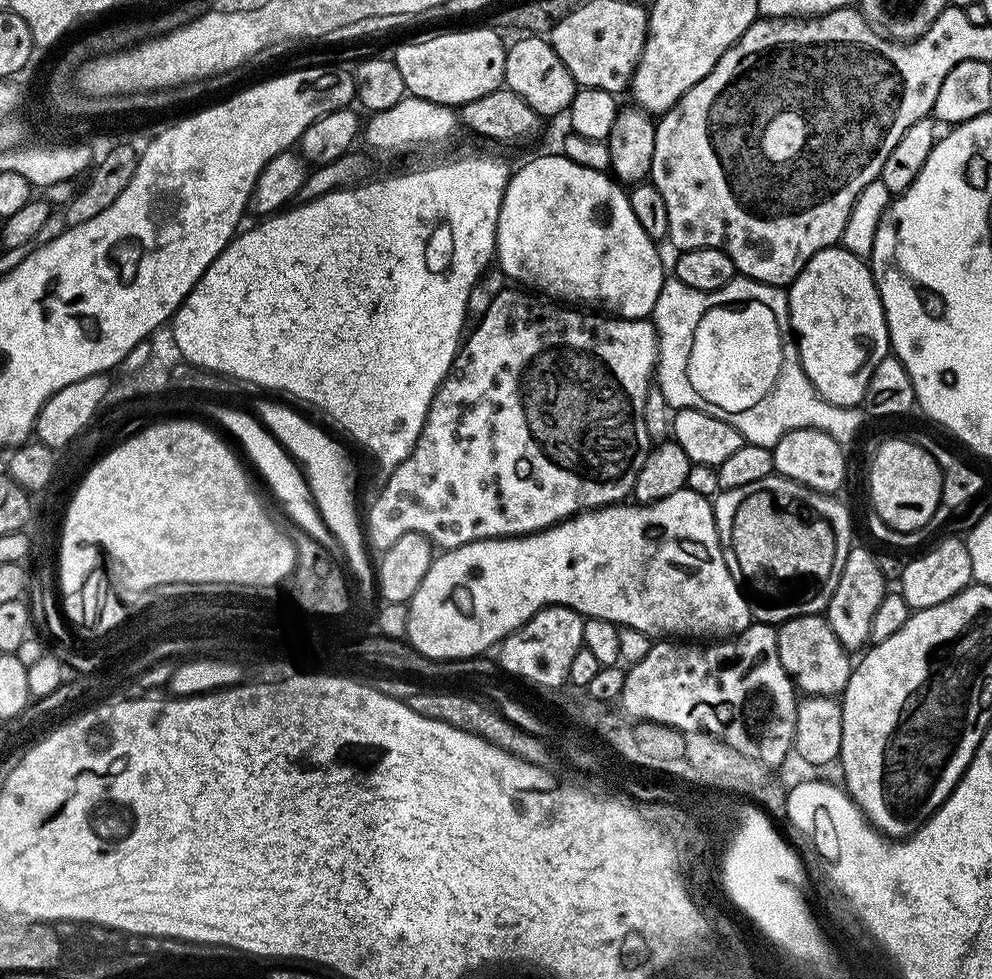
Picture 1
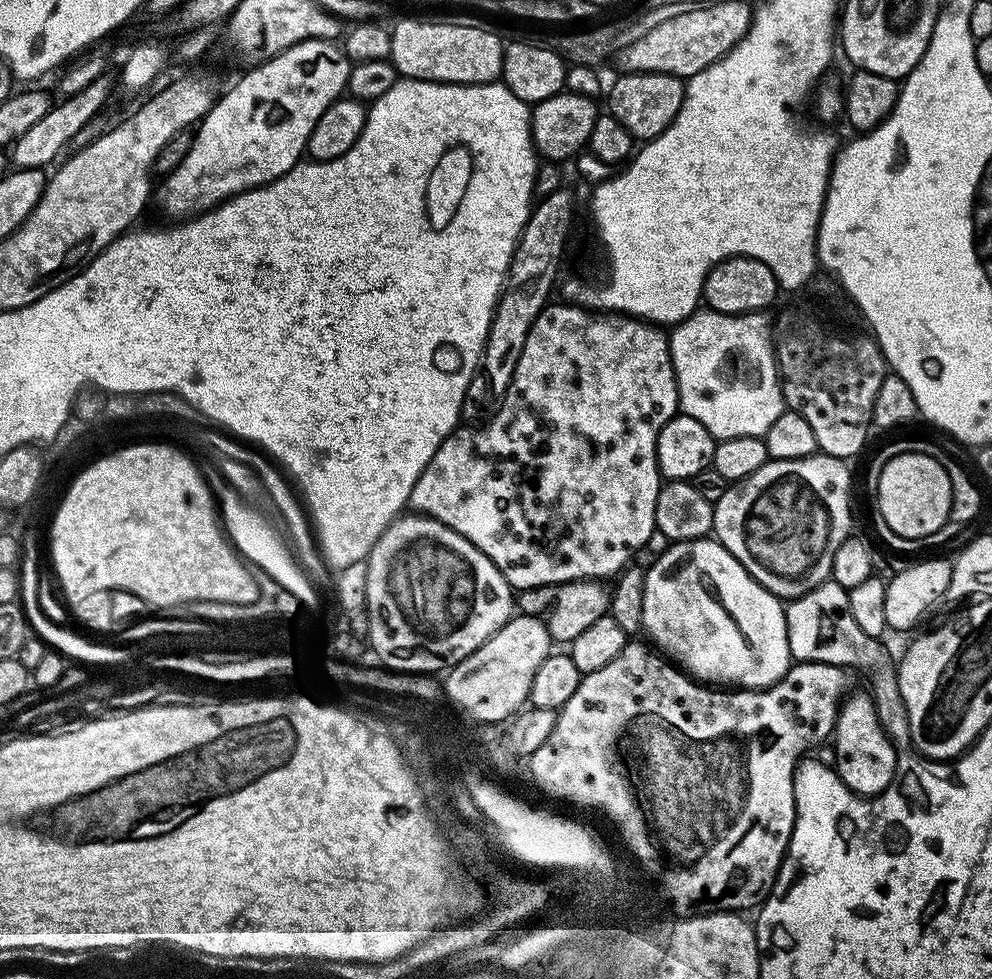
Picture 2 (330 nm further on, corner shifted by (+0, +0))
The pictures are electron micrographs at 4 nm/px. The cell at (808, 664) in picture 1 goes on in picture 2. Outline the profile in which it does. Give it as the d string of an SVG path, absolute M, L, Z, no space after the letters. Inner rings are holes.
M864 692L849 695L840 705L840 716L836 719L834 745L837 760L834 765L842 782L856 796L881 796L896 777L898 759L897 745L882 730L882 722L876 713L876 701Z

